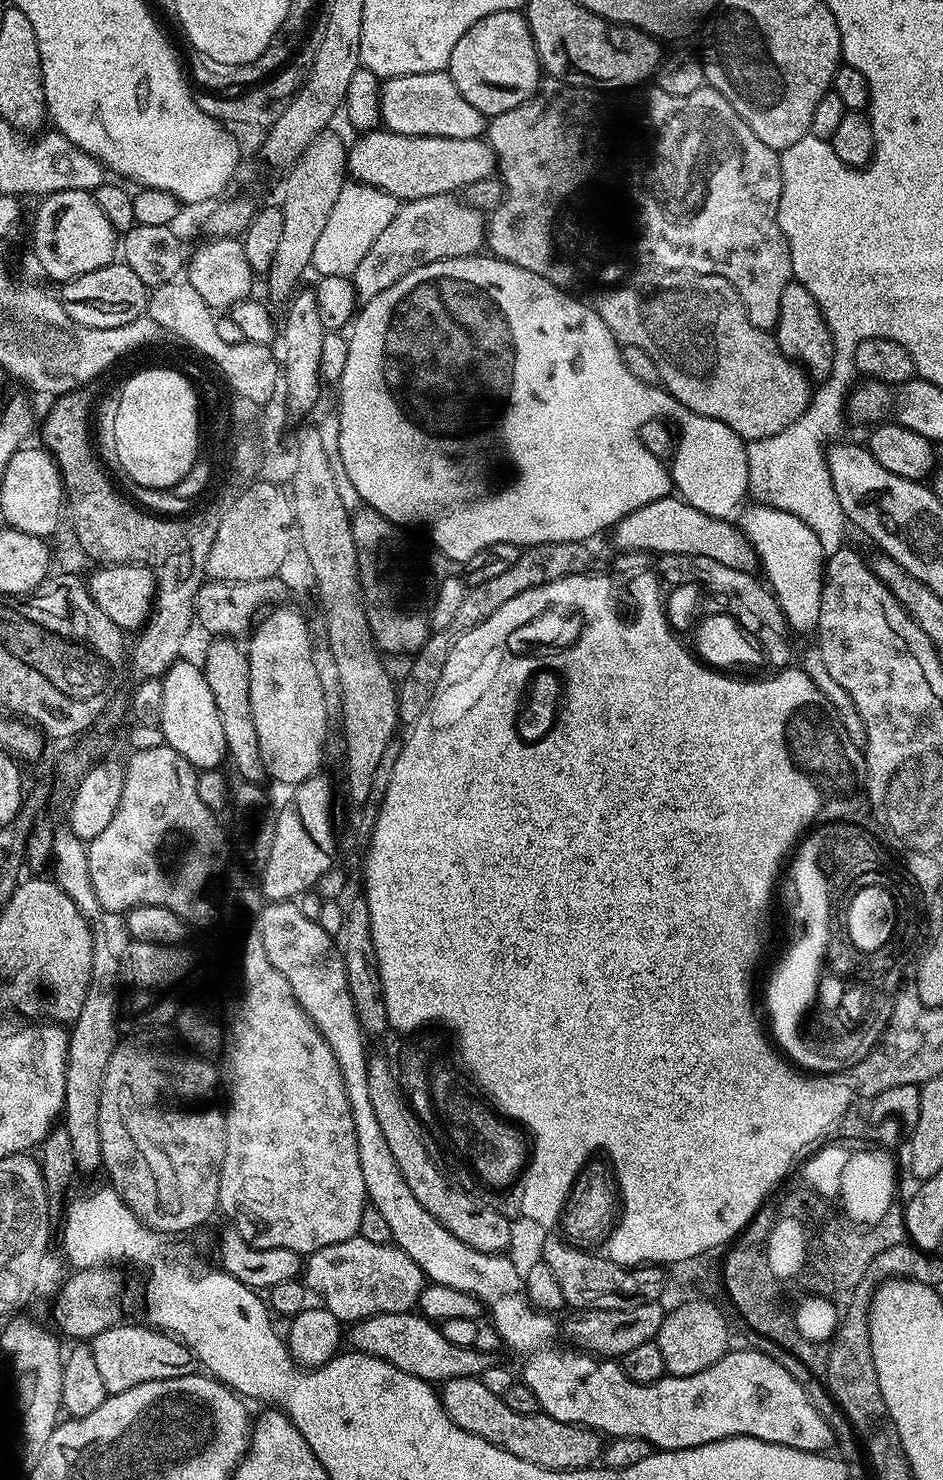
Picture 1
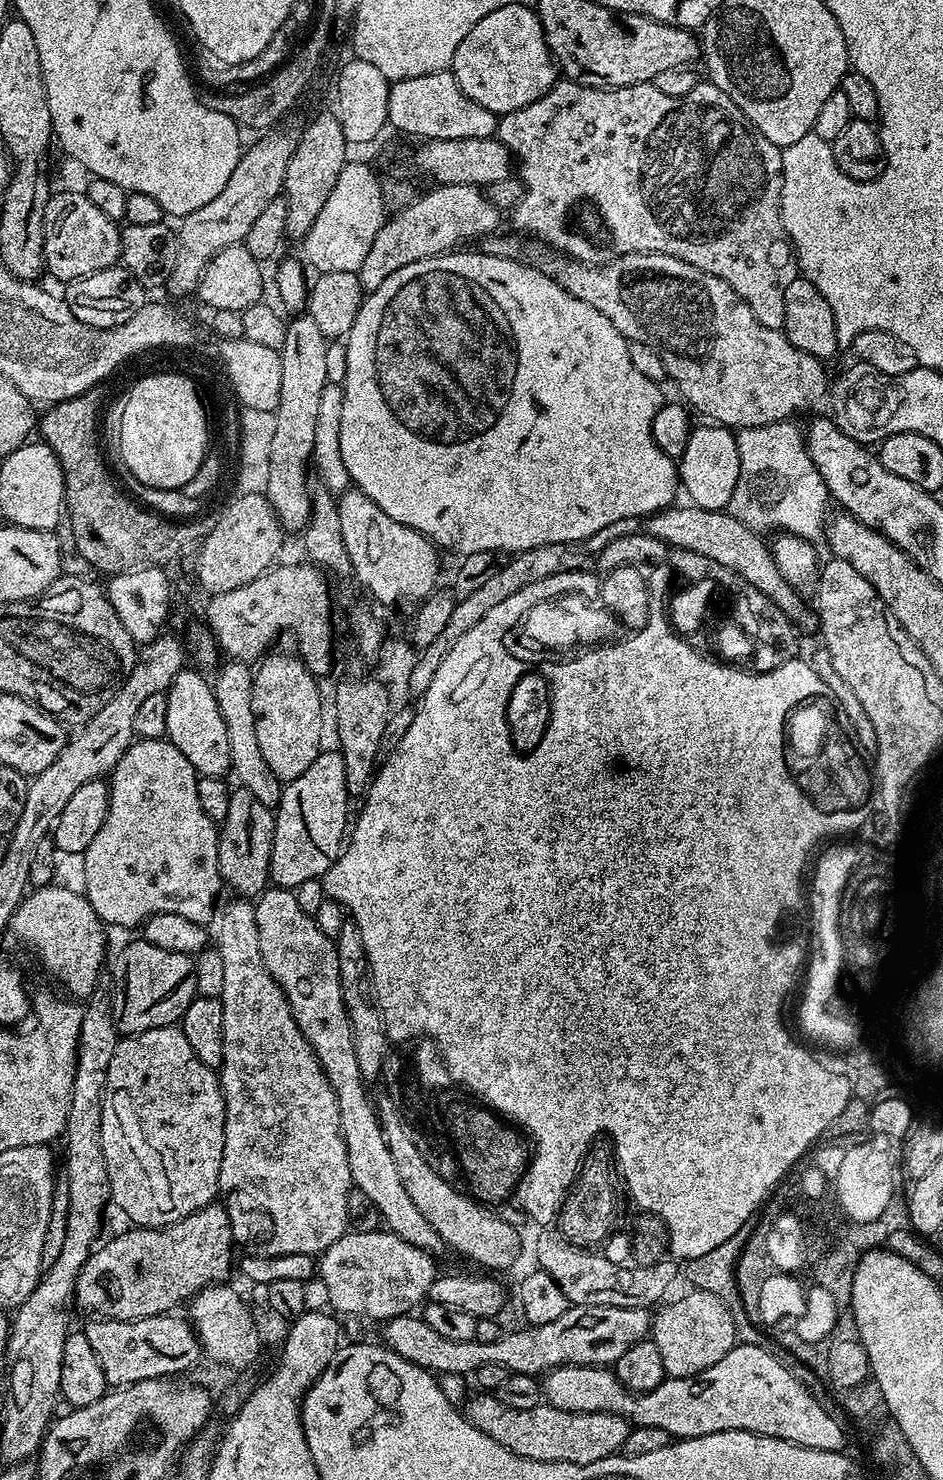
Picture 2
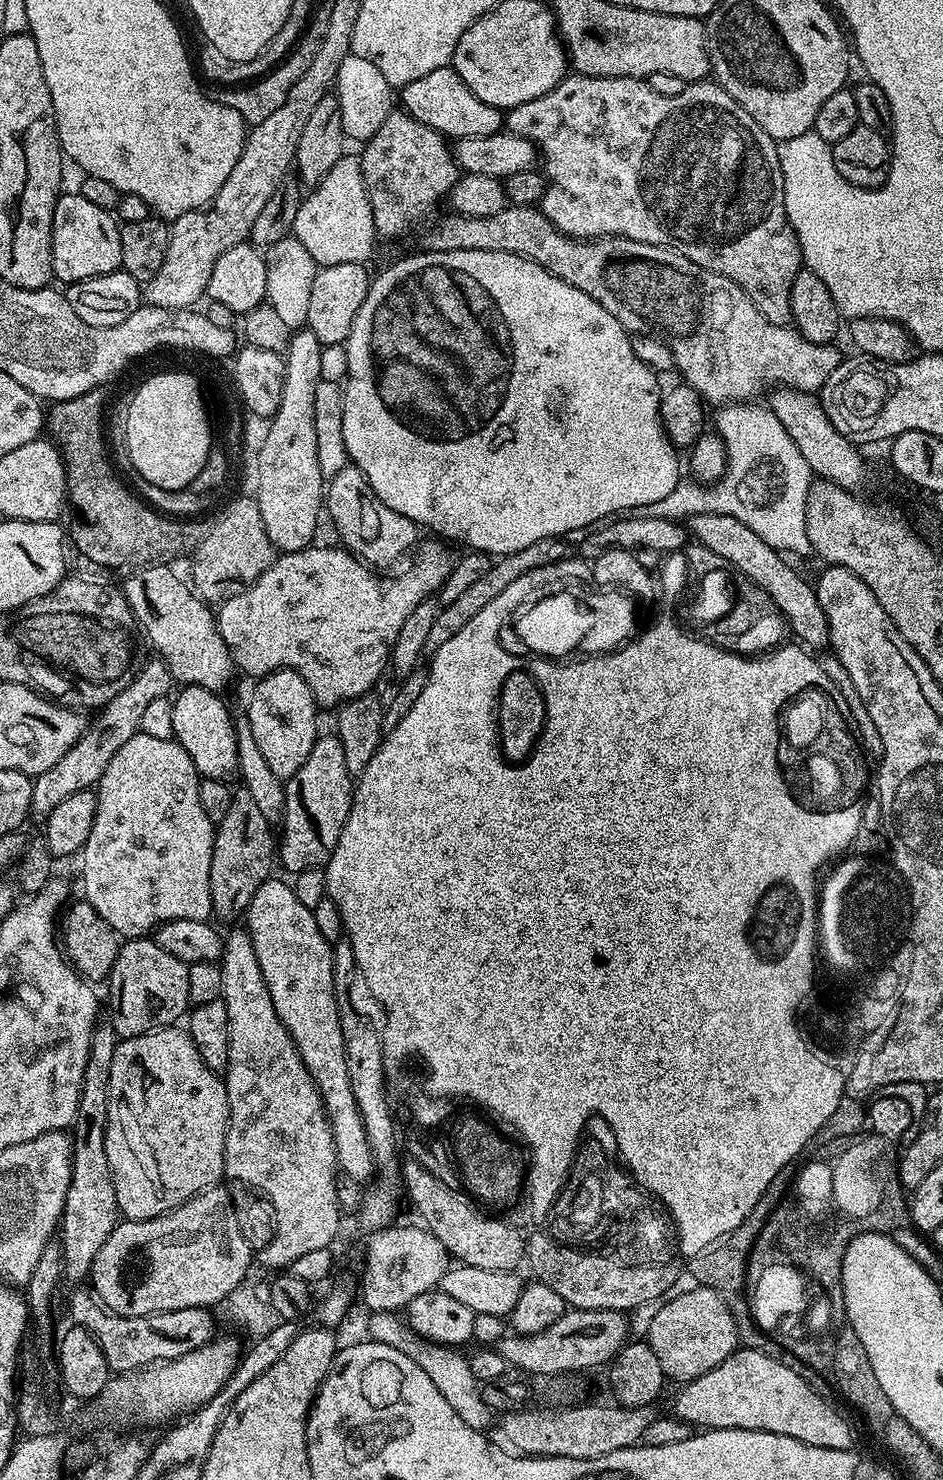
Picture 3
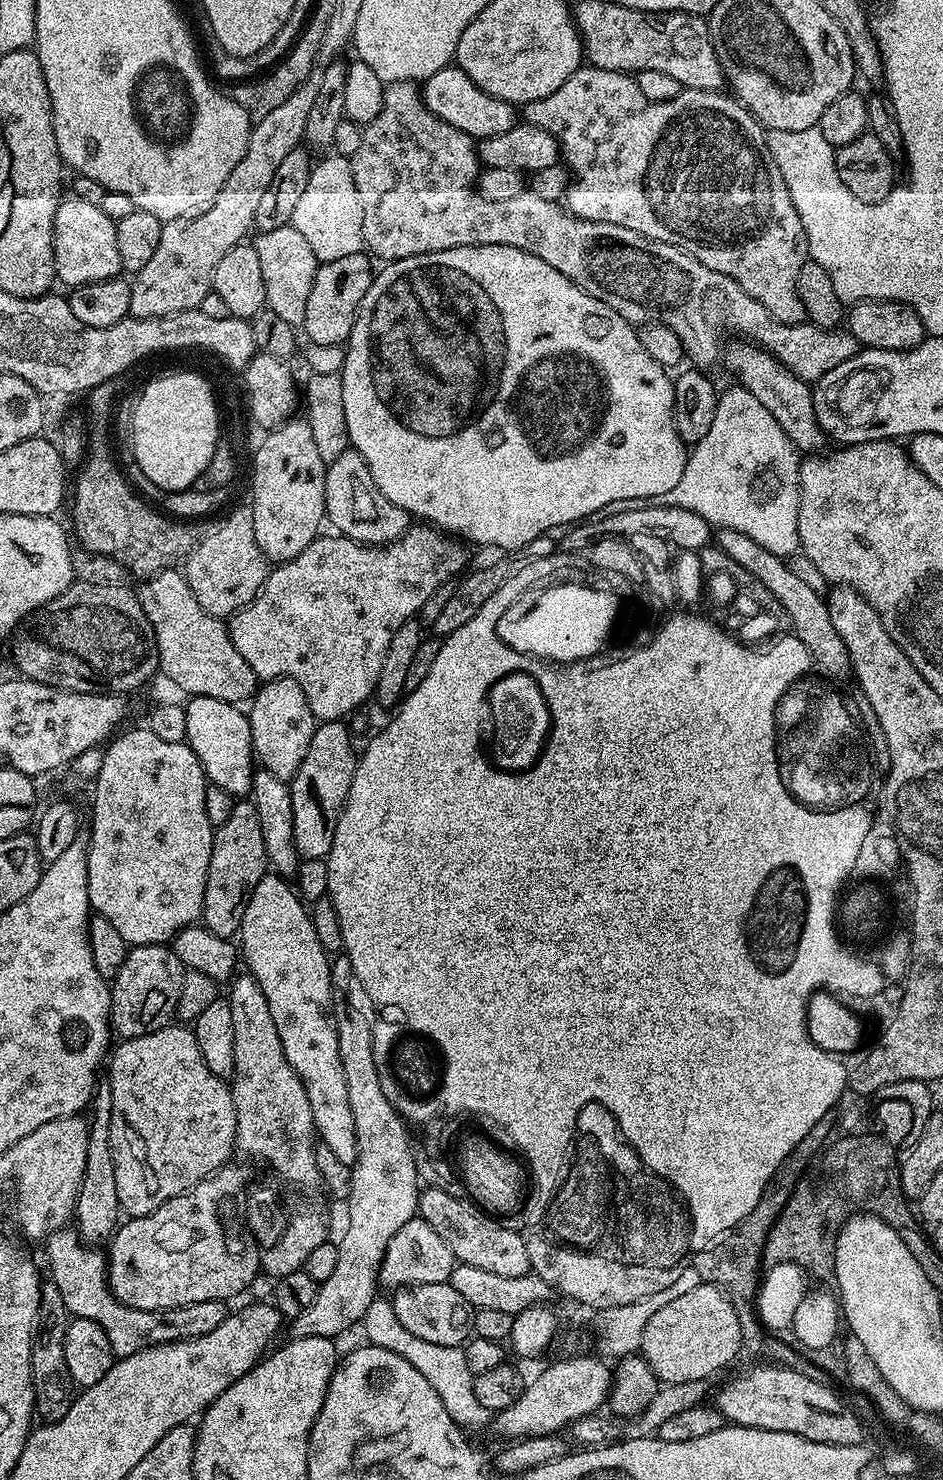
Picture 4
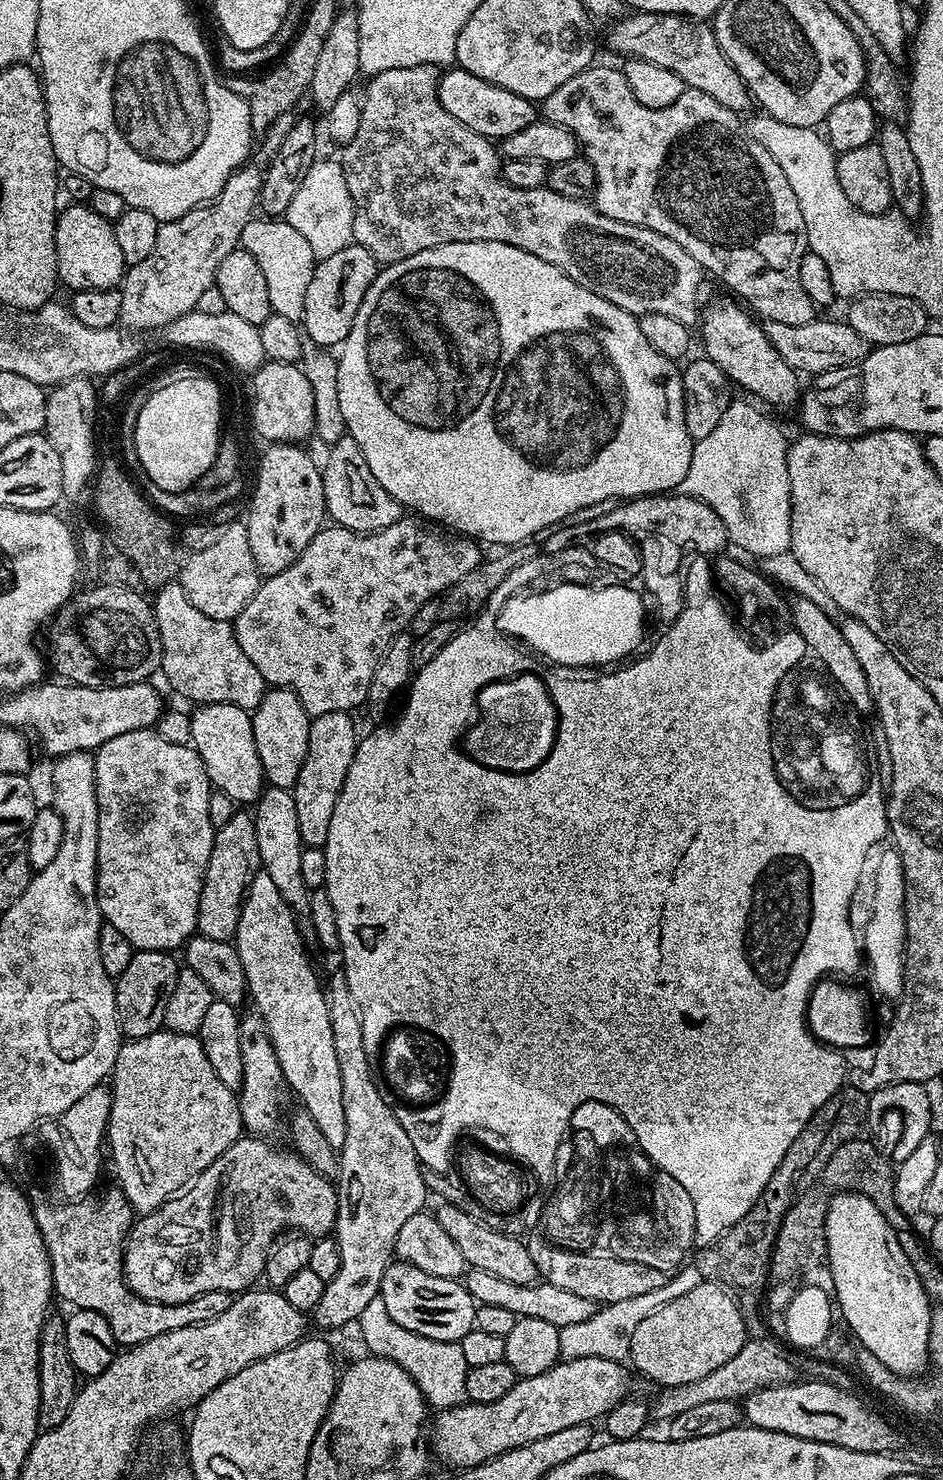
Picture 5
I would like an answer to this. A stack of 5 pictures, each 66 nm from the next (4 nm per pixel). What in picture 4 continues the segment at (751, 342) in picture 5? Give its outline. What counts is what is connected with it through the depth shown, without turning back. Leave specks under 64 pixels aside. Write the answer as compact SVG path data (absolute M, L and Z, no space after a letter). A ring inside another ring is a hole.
M751 342L729 343L722 356L722 364L725 364L734 375L737 376L739 387L750 390L770 414L774 414L774 422L786 430L786 438L794 442L794 446L801 453L816 454L826 441L826 435L820 428L815 418L813 385L807 380L798 378L782 362L778 362L763 348L757 348Z

